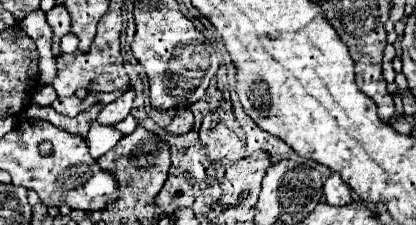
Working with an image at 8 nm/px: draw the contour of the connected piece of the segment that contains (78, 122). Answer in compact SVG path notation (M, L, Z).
M30 104L30 108L26 108L24 116L26 116L26 118L42 118L42 120L48 120L50 124L54 124L54 126L58 126L58 128L70 132L72 136L86 138L86 134L88 134L88 130L90 130L92 122L98 118L98 114L100 114L102 108L104 108L102 104L94 104L94 106L90 106L86 112L80 112L78 116L68 118L68 116L62 116L62 114L54 112L54 108L50 108L50 106L40 108L38 104Z

